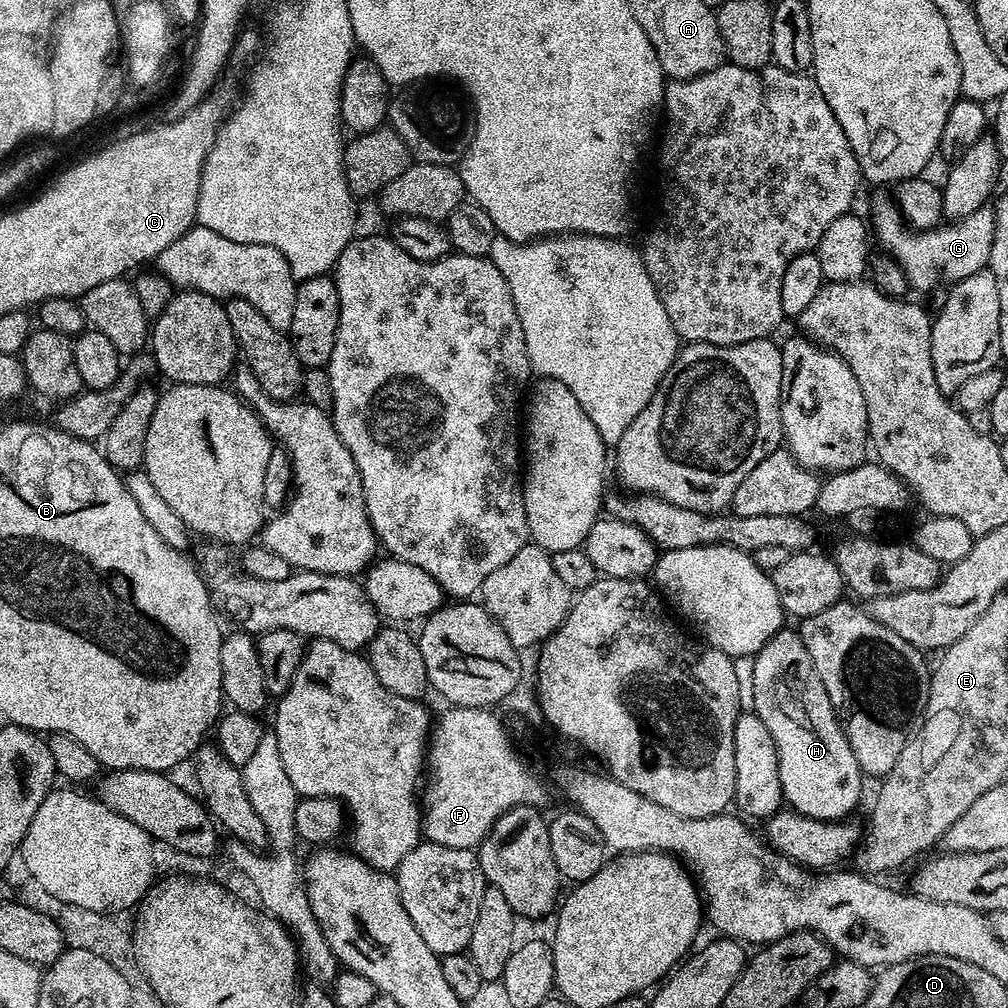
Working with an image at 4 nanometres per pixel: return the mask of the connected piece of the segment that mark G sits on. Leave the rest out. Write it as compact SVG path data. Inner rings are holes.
M876 190L872 196L872 220L870 216L870 232L876 240L896 259L898 267L904 271L904 276L908 279L908 284L912 288L917 288L920 292L928 292L931 288L936 288L940 280L948 279L948 282L955 282L962 278L970 278L970 274L983 272L988 268L988 259L990 258L990 246L994 242L994 222L996 221L995 211L991 207L985 206L979 208L974 214L955 222L944 222L935 228L926 228L917 230L911 227L903 214L900 213L900 207L896 205L895 199L888 196L887 191Z

